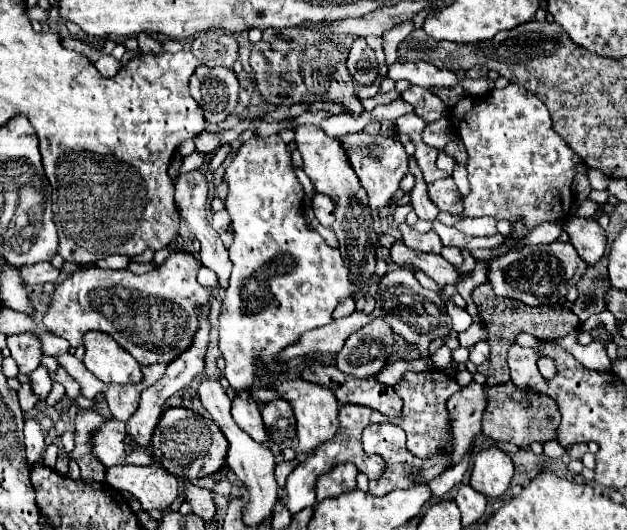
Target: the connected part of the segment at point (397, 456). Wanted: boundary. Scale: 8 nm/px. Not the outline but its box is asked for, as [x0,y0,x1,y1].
[363,424,447,496]

